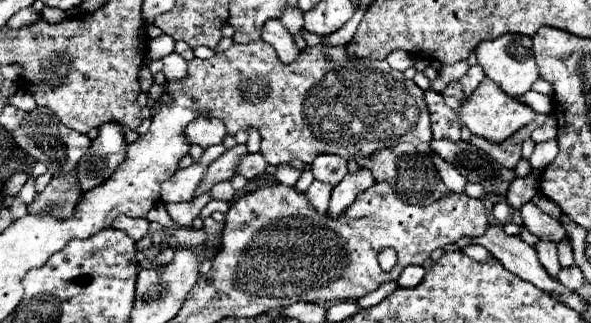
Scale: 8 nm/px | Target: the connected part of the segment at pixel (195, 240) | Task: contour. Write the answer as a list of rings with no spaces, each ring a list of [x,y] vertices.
[[[179,227],[175,237],[177,237],[177,247],[193,247],[193,245],[201,245],[201,241],[205,239],[205,233],[189,227]]]

